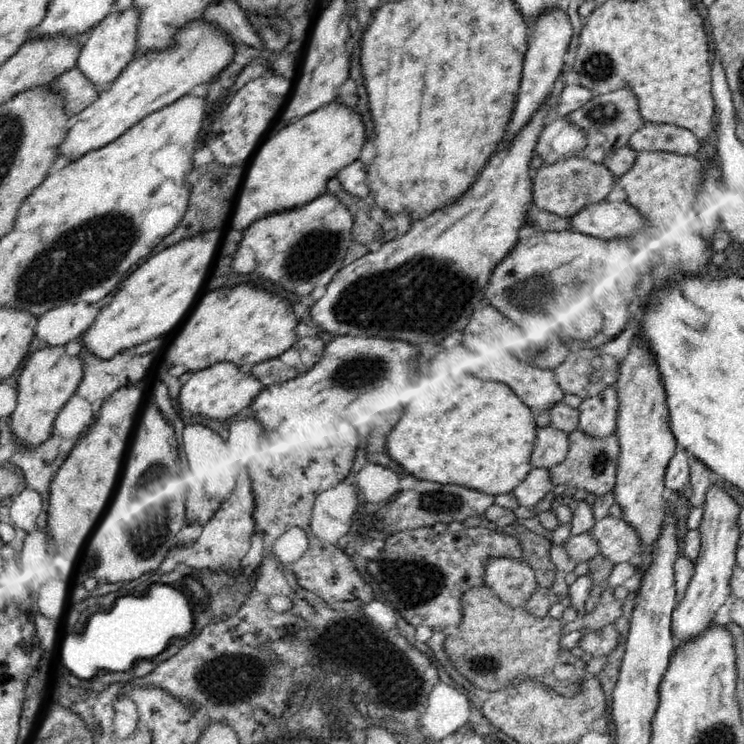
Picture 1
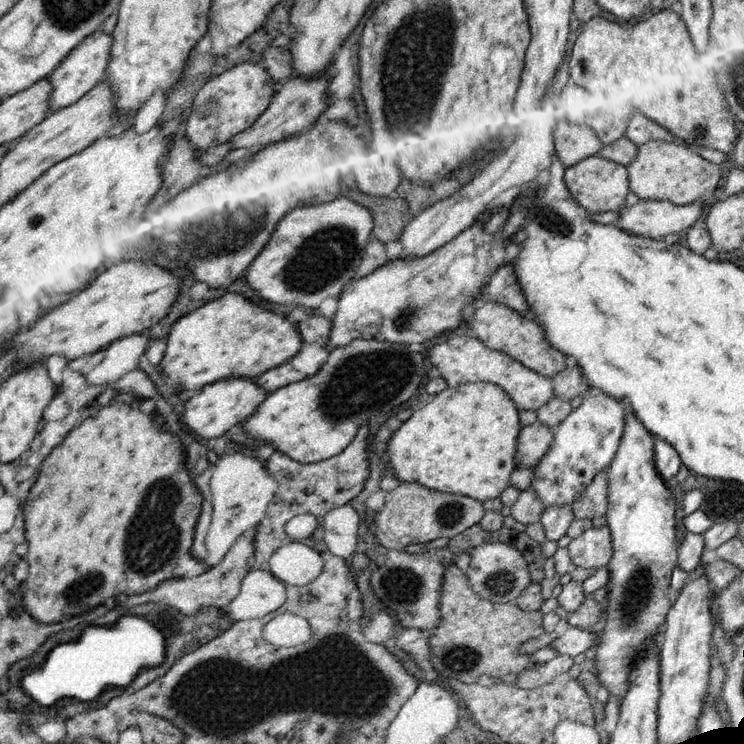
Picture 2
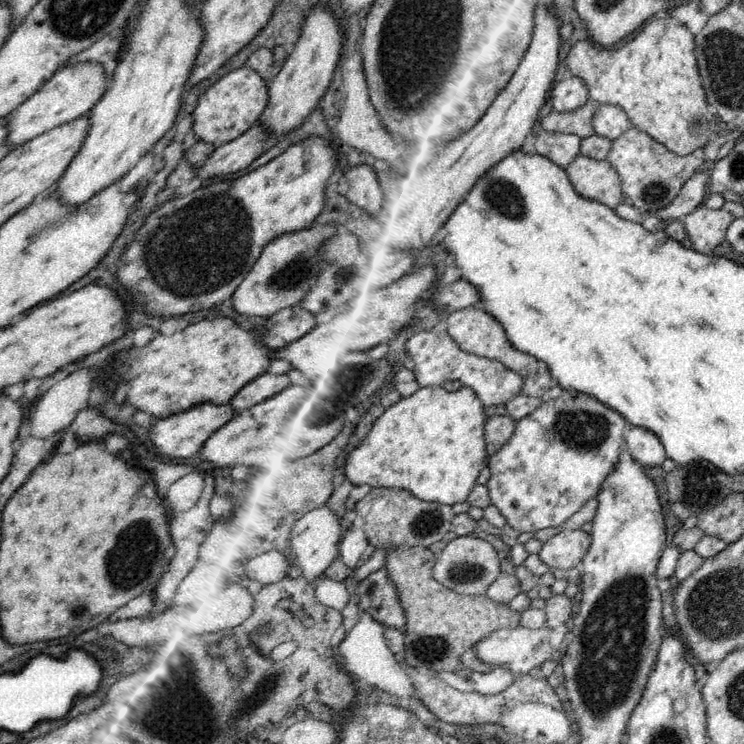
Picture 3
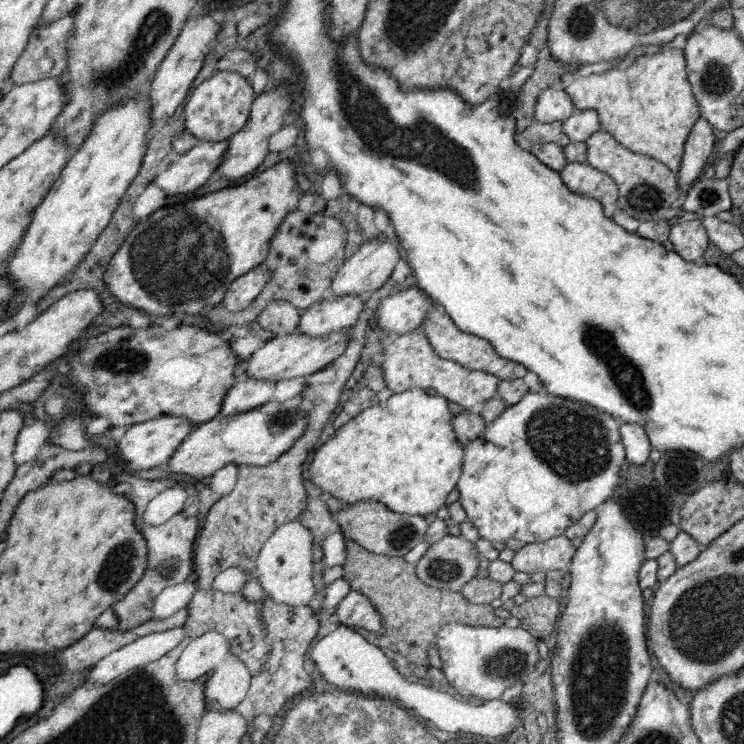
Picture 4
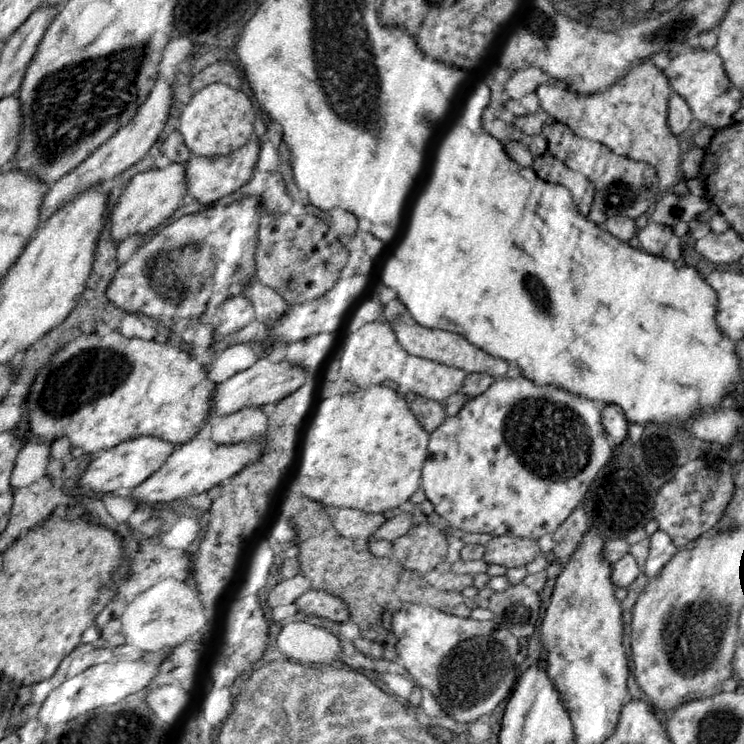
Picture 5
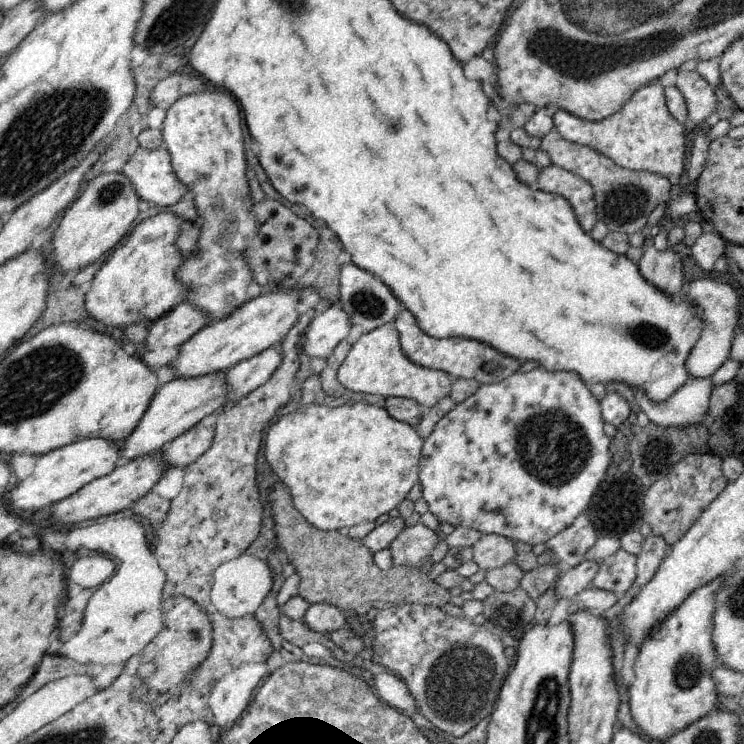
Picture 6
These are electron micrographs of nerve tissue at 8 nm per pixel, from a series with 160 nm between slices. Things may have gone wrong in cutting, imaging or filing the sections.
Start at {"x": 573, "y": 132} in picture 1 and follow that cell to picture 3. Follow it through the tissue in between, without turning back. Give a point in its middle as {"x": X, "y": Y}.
{"x": 562, "y": 149}

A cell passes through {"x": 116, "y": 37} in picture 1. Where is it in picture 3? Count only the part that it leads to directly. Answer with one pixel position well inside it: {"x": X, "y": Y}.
{"x": 73, "y": 91}

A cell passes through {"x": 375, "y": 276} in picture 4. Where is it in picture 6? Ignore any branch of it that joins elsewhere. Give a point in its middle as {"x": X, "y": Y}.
{"x": 254, "y": 329}

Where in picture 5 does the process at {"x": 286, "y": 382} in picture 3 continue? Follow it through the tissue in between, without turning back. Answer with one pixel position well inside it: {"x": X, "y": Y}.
{"x": 246, "y": 426}

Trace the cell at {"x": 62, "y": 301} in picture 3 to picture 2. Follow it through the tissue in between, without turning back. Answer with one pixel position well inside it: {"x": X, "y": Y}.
{"x": 130, "y": 299}

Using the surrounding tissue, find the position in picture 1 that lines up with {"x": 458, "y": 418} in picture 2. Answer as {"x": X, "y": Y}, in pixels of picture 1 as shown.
{"x": 446, "y": 415}

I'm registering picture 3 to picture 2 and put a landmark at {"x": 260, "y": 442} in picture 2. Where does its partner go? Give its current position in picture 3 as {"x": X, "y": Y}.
{"x": 250, "y": 450}

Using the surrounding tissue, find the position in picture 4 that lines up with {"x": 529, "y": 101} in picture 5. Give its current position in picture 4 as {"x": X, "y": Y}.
{"x": 551, "y": 112}

